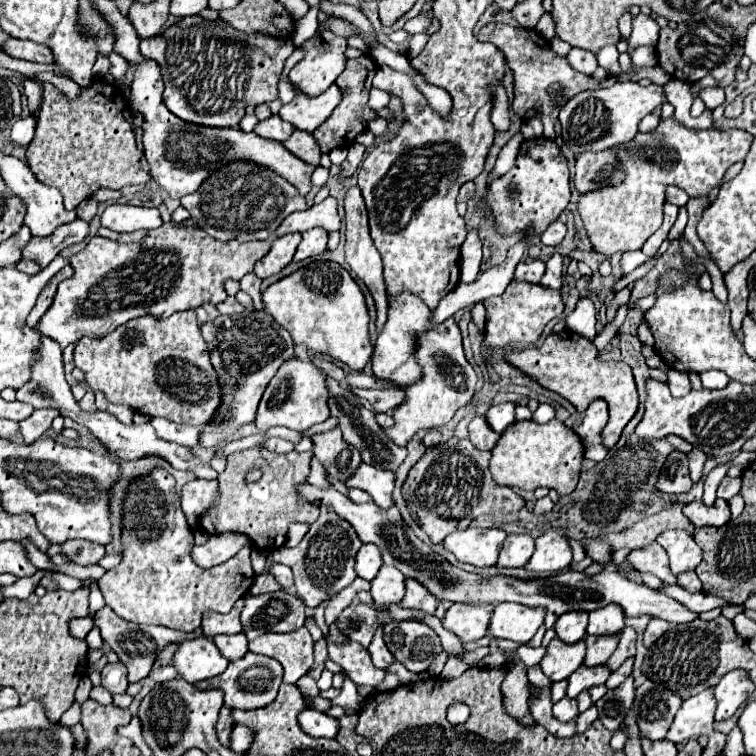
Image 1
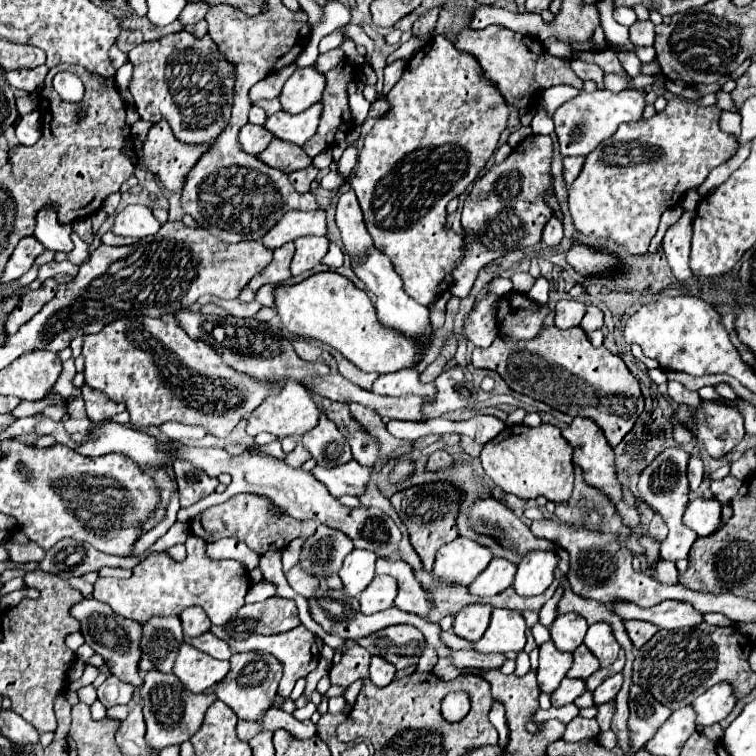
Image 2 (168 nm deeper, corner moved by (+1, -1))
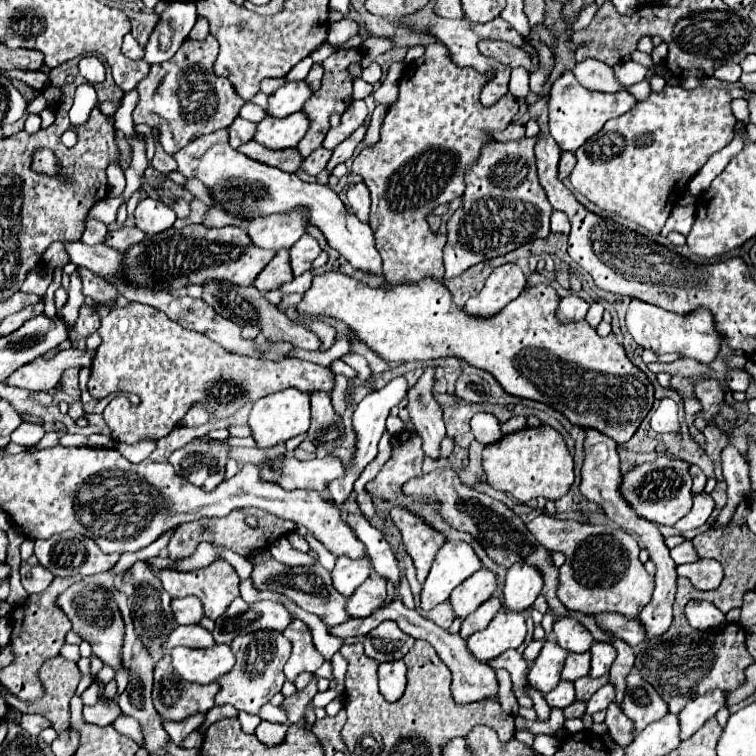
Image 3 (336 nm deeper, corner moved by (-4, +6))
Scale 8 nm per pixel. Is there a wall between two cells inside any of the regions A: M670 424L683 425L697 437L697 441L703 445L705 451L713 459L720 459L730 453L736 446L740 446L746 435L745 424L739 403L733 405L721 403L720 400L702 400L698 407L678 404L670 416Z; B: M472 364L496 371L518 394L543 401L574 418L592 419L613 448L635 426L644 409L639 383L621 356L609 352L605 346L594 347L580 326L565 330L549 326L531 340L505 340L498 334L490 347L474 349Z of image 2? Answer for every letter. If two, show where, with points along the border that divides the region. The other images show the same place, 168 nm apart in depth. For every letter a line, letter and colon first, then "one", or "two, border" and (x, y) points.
A: one
B: one

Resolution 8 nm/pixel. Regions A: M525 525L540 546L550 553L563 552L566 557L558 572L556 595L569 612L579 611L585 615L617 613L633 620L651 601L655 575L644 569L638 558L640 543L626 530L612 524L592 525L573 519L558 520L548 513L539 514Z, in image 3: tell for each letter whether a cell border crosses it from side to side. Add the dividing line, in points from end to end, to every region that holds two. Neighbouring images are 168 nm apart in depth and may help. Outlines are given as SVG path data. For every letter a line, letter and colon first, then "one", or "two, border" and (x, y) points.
A: one

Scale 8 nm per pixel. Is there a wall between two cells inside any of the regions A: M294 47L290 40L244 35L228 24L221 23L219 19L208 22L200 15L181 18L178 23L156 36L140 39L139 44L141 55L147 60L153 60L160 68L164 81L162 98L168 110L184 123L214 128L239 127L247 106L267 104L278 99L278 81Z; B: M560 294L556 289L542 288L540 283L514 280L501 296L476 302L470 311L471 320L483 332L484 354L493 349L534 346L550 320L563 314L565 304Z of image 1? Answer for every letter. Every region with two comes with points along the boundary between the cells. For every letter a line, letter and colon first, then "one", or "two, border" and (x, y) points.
A: one
B: two, border (482, 301), (485, 307), (483, 331)

